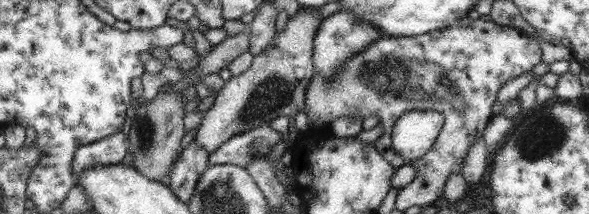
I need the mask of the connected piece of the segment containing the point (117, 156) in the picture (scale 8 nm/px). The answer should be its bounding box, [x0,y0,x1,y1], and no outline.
[72,130,128,176]

